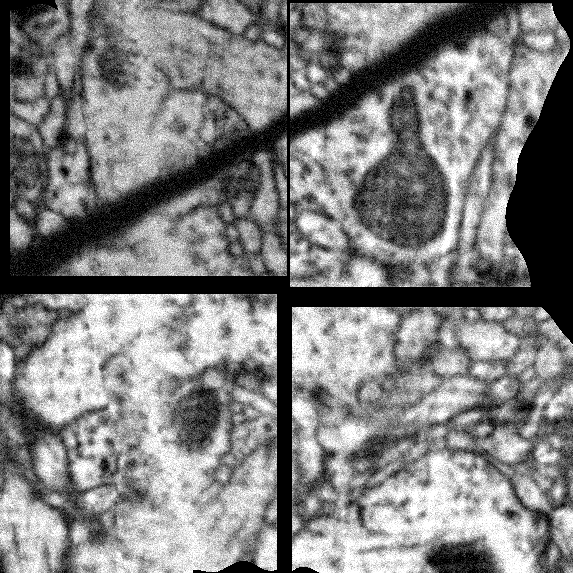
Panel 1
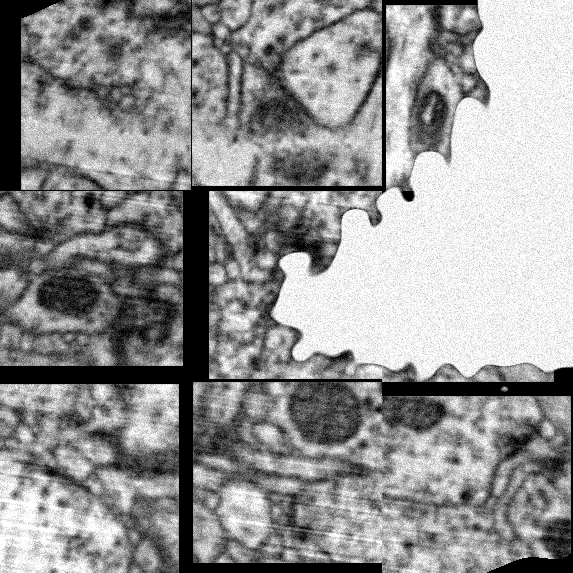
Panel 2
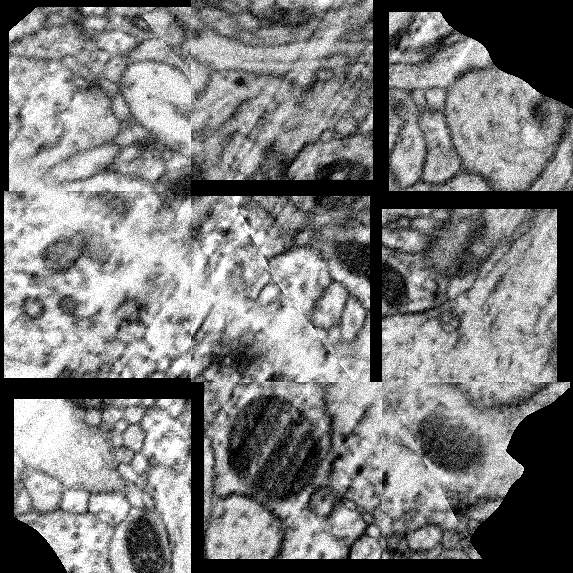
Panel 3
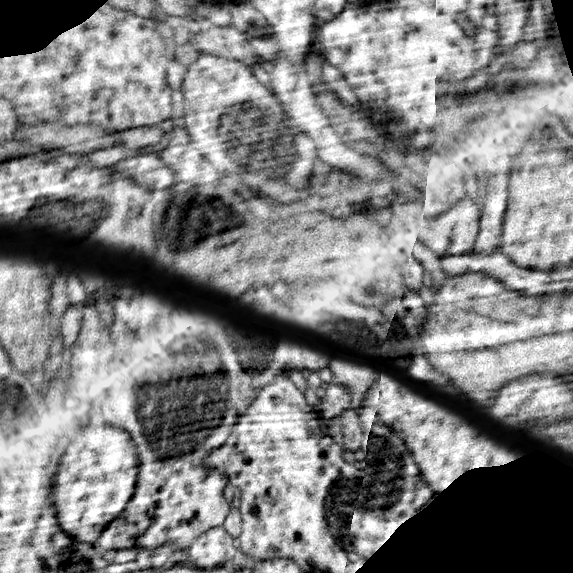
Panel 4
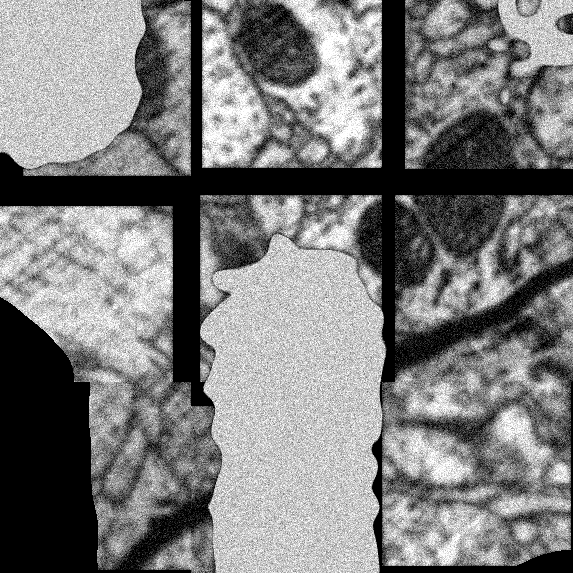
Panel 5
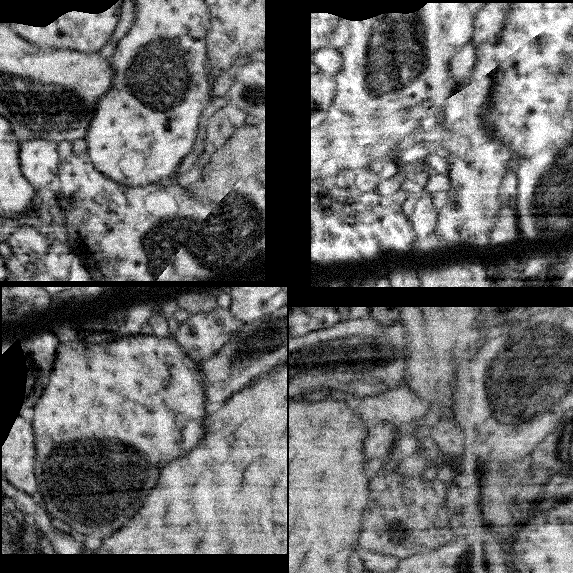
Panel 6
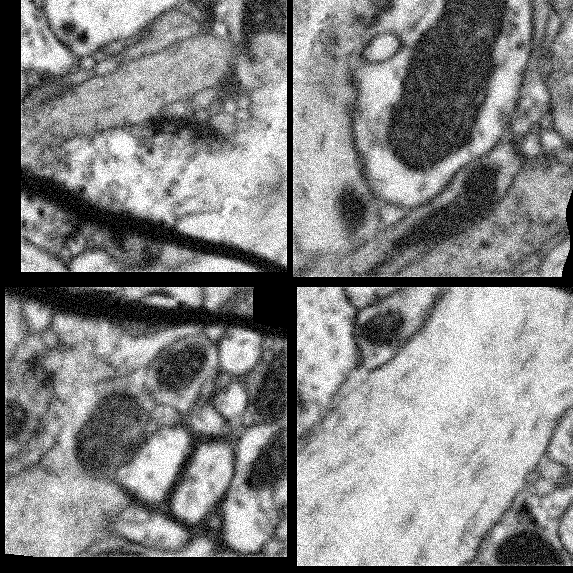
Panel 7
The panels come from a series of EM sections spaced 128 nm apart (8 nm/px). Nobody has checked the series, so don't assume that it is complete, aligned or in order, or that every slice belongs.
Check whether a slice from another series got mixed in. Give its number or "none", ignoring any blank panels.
none

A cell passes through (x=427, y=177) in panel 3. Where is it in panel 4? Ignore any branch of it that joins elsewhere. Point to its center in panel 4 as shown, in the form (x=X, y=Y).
(x=493, y=167)

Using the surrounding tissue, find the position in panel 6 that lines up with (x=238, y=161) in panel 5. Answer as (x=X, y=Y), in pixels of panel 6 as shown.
(x=208, y=377)

